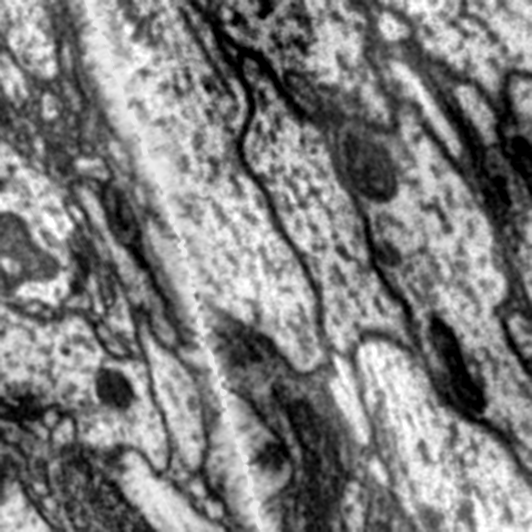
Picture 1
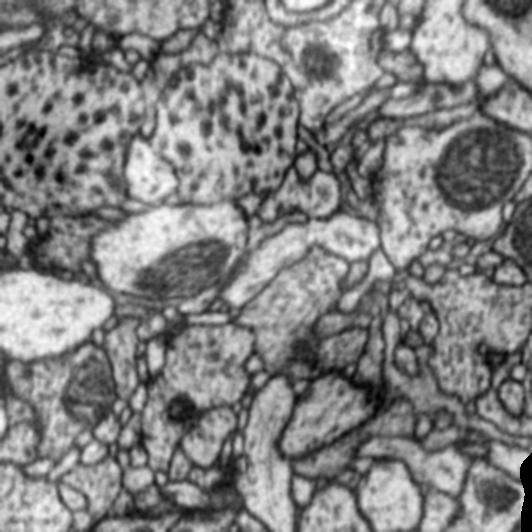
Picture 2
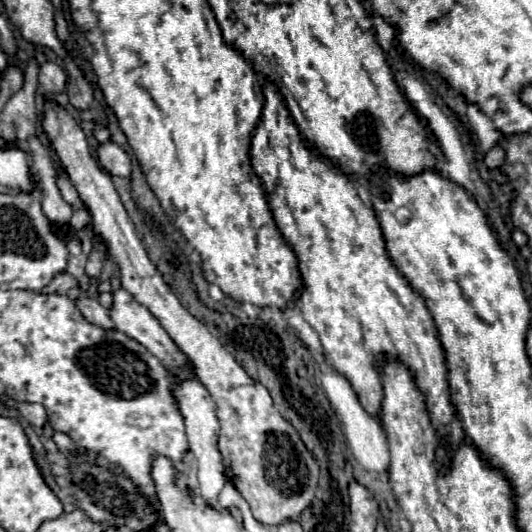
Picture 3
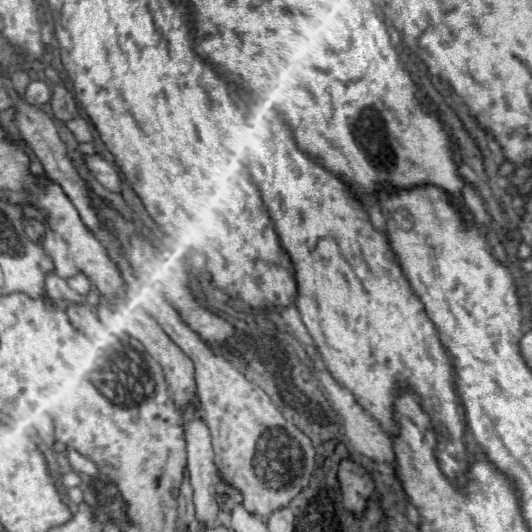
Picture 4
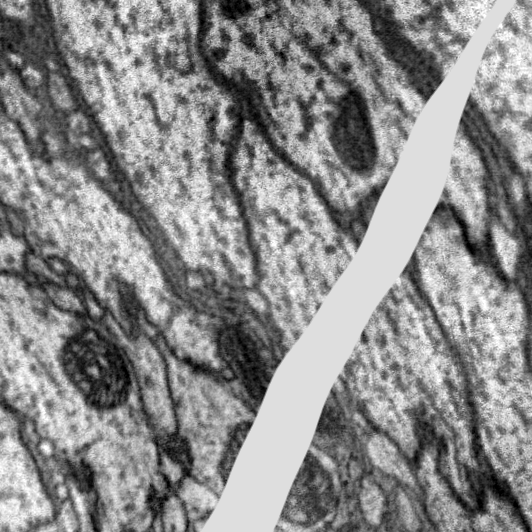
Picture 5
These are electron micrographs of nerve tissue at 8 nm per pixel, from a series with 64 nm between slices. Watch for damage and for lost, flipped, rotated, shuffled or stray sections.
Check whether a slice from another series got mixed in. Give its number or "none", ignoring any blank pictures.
2

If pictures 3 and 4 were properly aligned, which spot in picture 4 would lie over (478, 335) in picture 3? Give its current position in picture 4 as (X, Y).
(472, 337)

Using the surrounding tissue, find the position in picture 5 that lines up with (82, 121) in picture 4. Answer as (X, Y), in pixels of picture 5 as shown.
(75, 108)

